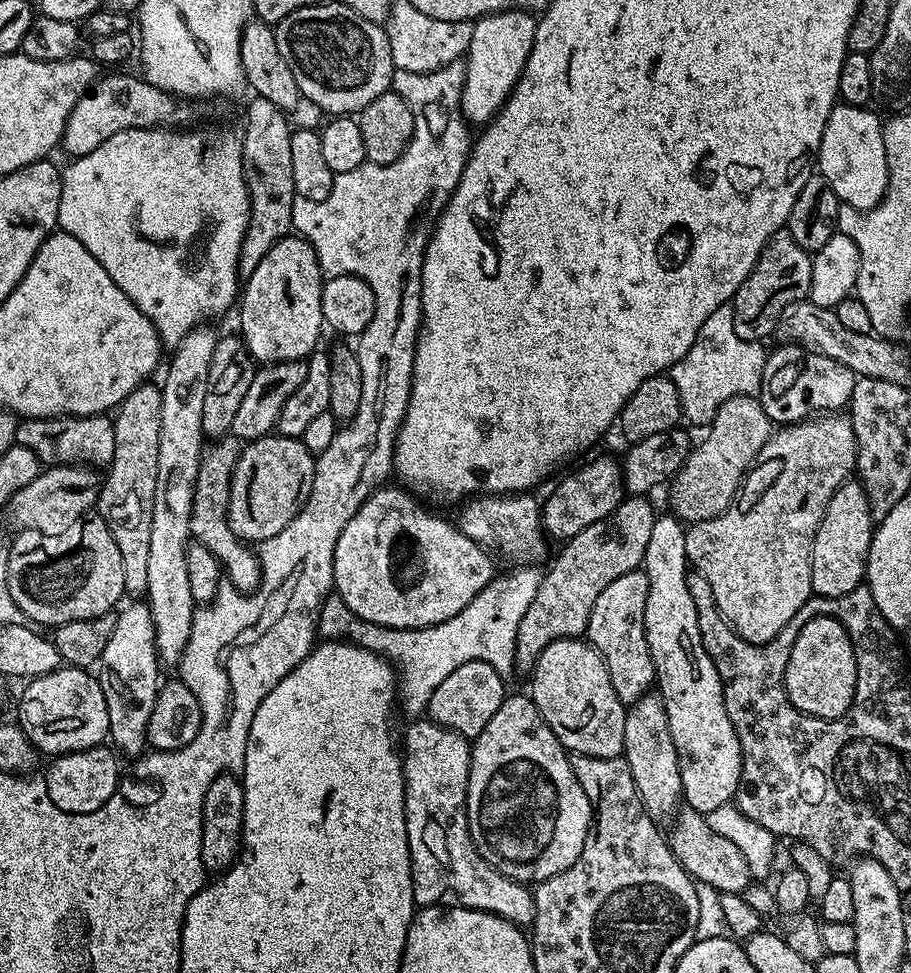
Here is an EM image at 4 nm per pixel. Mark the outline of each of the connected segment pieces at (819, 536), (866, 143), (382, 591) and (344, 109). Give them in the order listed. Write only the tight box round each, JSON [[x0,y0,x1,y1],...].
[[812,478,874,596],[818,102,888,213],[332,486,498,628],[275,2,394,117]]

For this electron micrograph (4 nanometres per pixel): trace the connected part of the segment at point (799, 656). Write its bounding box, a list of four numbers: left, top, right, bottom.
[784,617,857,720]

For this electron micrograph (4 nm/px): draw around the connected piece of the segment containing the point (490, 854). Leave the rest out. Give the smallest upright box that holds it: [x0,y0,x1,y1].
[468,695,592,886]

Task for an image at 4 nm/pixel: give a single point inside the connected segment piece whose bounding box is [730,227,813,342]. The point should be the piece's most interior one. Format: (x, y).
(782, 276)

